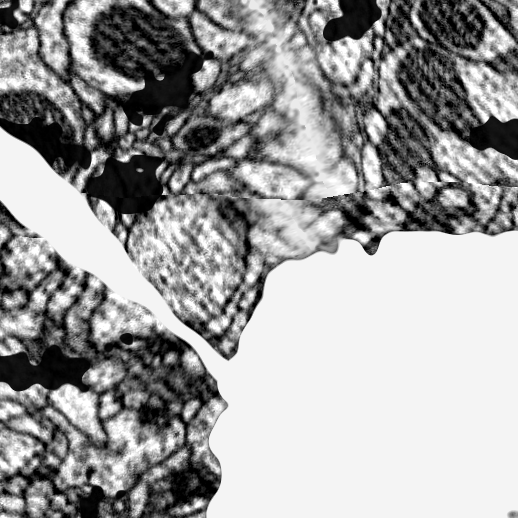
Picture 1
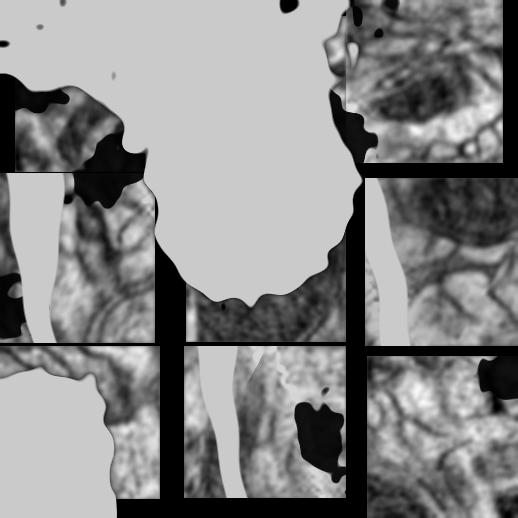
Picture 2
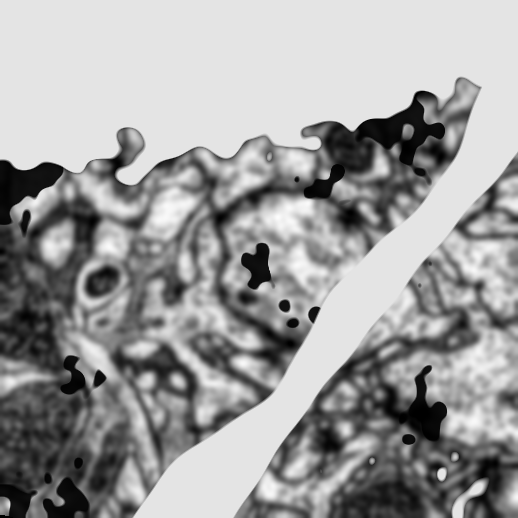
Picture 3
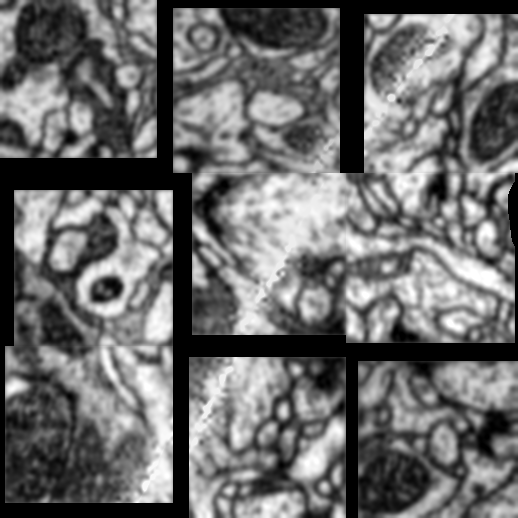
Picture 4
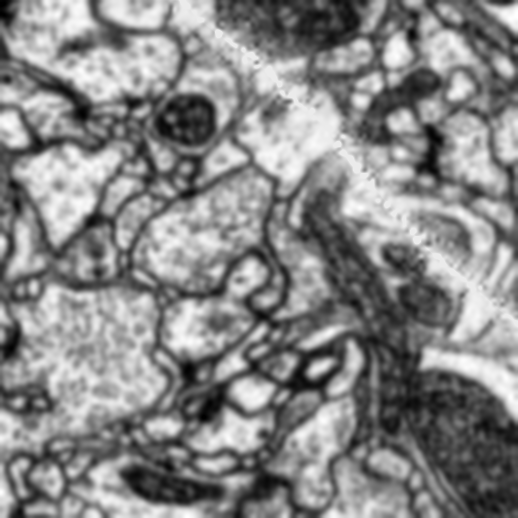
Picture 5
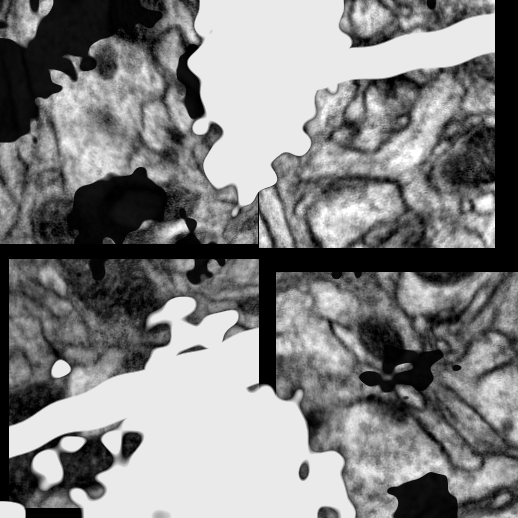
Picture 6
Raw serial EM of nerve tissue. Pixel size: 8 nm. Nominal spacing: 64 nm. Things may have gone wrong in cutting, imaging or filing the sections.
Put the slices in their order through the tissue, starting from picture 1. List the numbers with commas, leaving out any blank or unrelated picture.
1, 4, 6, 3, 2, 5

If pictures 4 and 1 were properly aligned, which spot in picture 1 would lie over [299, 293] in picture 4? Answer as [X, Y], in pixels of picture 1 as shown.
[190, 371]

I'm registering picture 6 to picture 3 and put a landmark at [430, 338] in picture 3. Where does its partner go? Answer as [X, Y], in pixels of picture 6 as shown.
[476, 497]

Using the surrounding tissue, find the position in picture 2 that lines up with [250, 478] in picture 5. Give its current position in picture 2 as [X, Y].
[145, 299]

